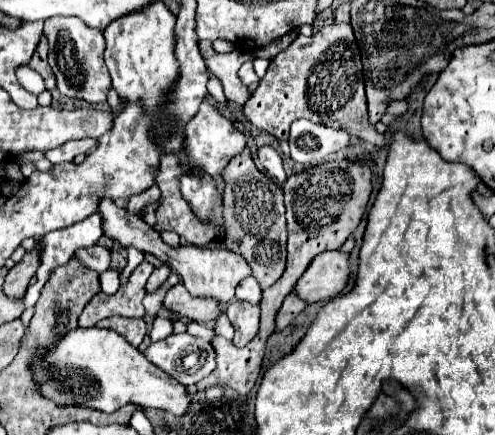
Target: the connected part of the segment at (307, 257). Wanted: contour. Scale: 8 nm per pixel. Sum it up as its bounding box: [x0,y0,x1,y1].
[212,159,372,395]

